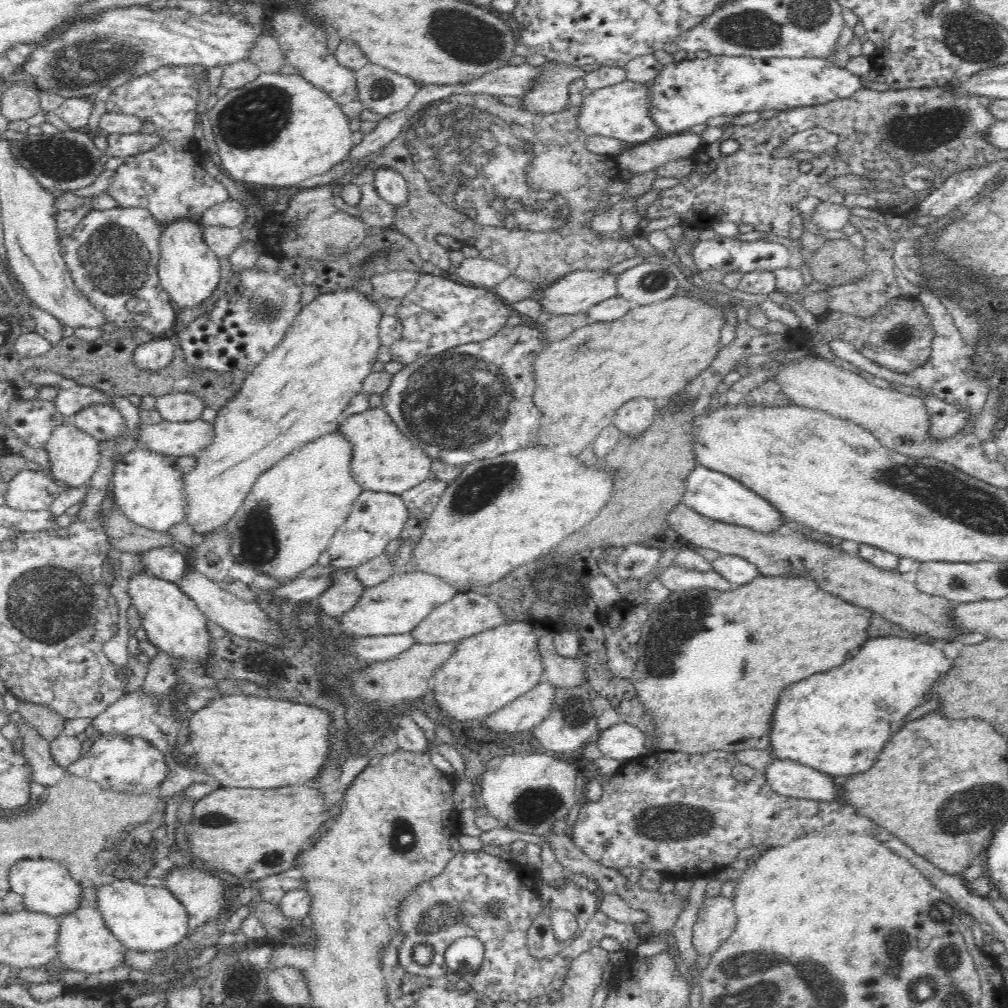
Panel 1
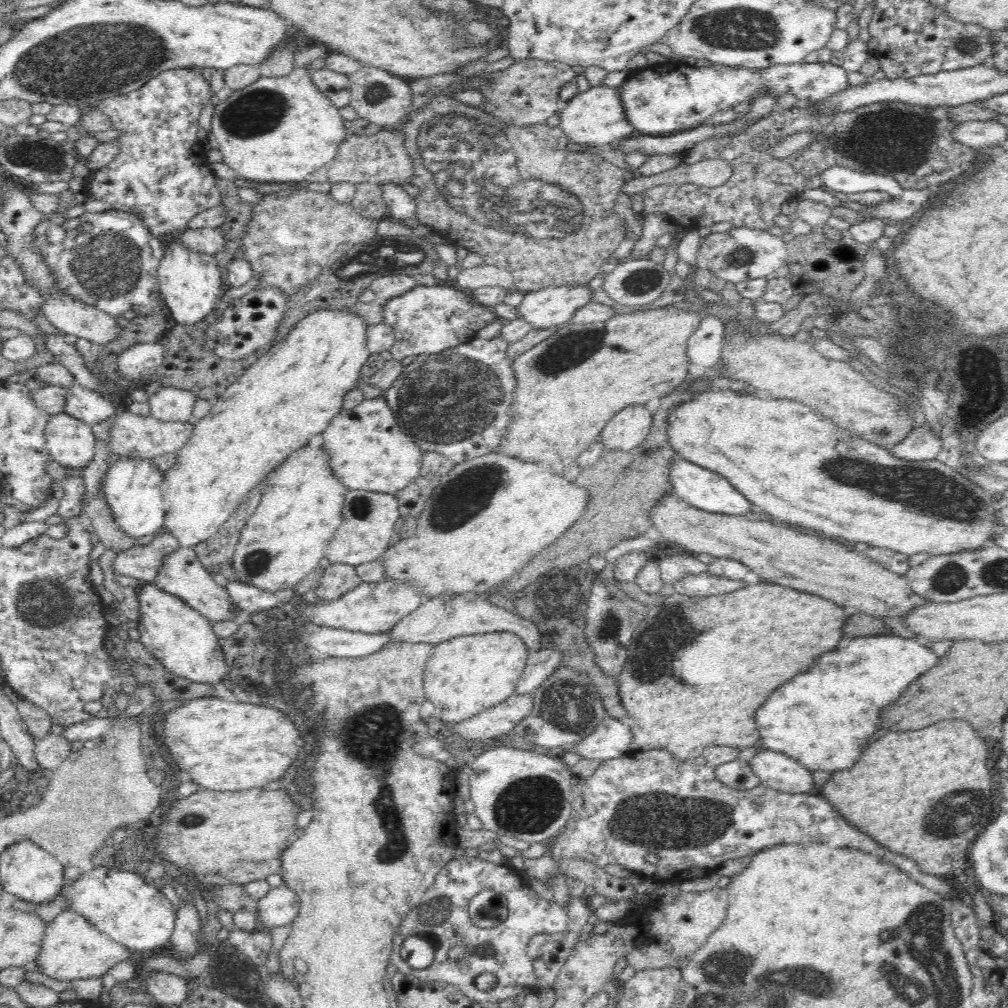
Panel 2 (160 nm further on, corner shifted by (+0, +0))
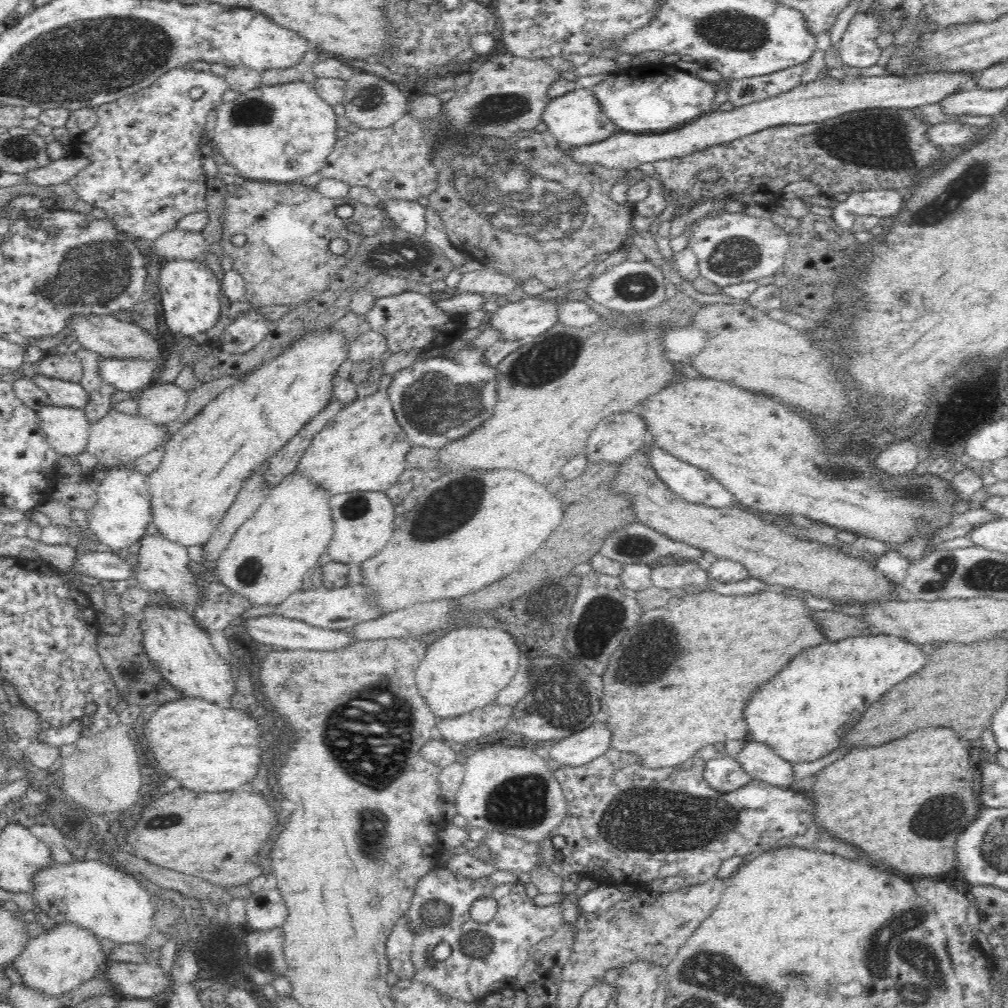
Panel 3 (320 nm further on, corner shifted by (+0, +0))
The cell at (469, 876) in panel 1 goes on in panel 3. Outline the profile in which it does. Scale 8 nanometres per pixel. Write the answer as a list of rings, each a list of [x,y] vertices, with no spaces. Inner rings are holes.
[[[443,865],[432,869],[428,876],[422,876],[422,880],[417,882],[410,908],[405,912],[403,919],[392,927],[385,944],[386,956],[392,972],[399,979],[422,982],[463,1002],[481,1002],[489,994],[511,988],[511,980],[516,979],[521,968],[529,962],[530,947],[552,936],[560,930],[565,921],[560,902],[551,903],[549,906],[537,906],[521,884],[518,888],[516,884],[510,886],[508,898],[498,898],[500,914],[496,914],[498,905],[494,899],[488,898],[490,896],[496,898],[494,890],[498,886],[493,884],[488,876],[476,882],[466,877],[457,877]],[[441,942],[451,946],[451,955],[443,961],[437,961],[432,958],[432,950]]]

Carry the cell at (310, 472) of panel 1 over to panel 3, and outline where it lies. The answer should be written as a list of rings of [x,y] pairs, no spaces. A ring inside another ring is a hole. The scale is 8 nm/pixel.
[[[291,476],[290,480],[272,488],[266,502],[256,510],[256,514],[238,528],[215,569],[219,583],[231,589],[237,596],[245,596],[256,606],[276,606],[291,594],[300,591],[303,579],[312,568],[319,566],[320,556],[327,553],[334,536],[334,520],[328,506],[330,494],[314,486],[306,476]]]

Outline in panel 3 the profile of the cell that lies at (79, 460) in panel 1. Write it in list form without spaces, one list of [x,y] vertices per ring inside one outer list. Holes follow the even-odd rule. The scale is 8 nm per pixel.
[[[44,405],[36,411],[45,439],[59,455],[72,457],[86,451],[91,423],[82,409]]]

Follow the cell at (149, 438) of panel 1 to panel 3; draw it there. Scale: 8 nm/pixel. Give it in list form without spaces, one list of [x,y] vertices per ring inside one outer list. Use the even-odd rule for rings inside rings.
[[[111,408],[104,418],[91,423],[86,451],[98,458],[100,466],[114,468],[144,456],[151,450],[162,449],[171,436],[167,434],[165,425],[154,424],[138,414],[126,414]]]

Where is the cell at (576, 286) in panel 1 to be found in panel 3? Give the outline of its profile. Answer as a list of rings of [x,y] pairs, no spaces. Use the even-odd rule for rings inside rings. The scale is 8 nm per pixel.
[[[528,297],[518,302],[504,302],[490,316],[490,326],[500,331],[501,340],[536,337],[559,322],[560,299],[538,300]]]

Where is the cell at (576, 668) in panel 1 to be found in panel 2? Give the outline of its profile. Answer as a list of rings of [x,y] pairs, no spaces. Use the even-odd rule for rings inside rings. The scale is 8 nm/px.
[[[468,592],[460,595],[445,594],[431,597],[425,603],[422,603],[416,610],[413,610],[409,615],[404,616],[390,632],[390,638],[400,642],[410,642],[418,644],[438,644],[444,642],[448,638],[452,639],[456,636],[472,635],[479,633],[507,631],[512,632],[522,638],[522,641],[527,645],[531,652],[540,652],[544,647],[540,647],[540,629],[529,620],[520,616],[514,616],[508,610],[502,610],[493,603],[488,601],[483,594]]]

